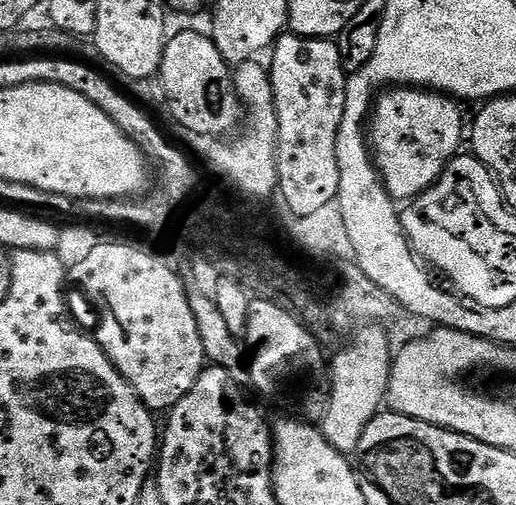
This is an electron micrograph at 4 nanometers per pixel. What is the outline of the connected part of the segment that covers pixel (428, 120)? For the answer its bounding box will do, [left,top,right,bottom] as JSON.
[370,87,466,202]

